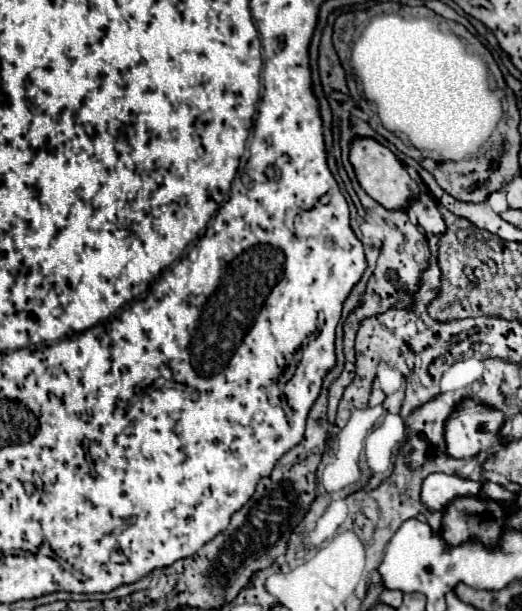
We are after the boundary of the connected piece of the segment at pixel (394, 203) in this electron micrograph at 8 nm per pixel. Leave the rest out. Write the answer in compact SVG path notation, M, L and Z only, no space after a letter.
M356 138L352 142L350 162L354 166L356 178L358 178L360 186L364 188L364 192L388 210L406 210L412 204L412 200L420 196L418 182L414 178L410 178L410 174L400 164L400 160L386 146L382 146L380 142L376 142L372 138Z

